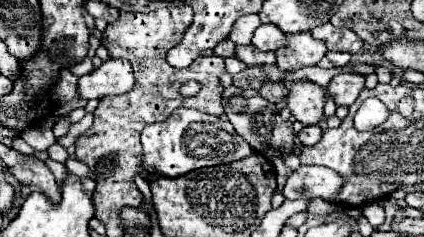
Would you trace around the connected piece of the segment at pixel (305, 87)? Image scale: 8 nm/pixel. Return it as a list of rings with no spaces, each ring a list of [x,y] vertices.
[[[295,82],[287,96],[287,106],[295,120],[303,126],[317,124],[323,118],[325,106],[325,88],[315,82]]]

